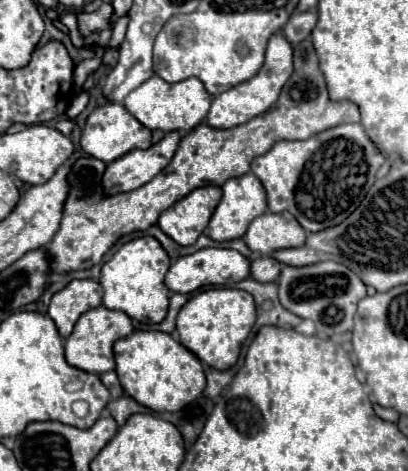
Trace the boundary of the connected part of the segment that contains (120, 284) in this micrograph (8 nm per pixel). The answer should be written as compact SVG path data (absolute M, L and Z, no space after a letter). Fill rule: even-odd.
M139 237L125 243L103 267L99 283L103 287L103 305L107 309L117 309L127 313L131 319L137 319L147 325L161 323L167 315L171 291L163 283L169 269L169 257L163 251L161 243L155 237Z

